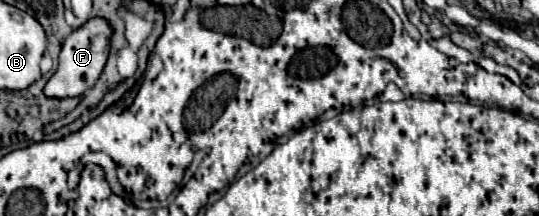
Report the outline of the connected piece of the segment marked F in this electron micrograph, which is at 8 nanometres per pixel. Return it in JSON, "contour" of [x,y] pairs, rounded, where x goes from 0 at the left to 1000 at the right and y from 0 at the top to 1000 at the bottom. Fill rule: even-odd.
{"contour":[[[186,79],[167,88],[160,116],[145,125],[141,144],[134,144],[126,162],[122,199],[115,208],[108,319],[89,366],[89,384],[82,403],[82,440],[89,458],[122,458],[122,449],[148,449],[160,412],[167,412],[182,375],[182,356],[186,356],[186,338],[189,338],[189,319],[197,301],[204,153],[208,153],[208,134]]]}

